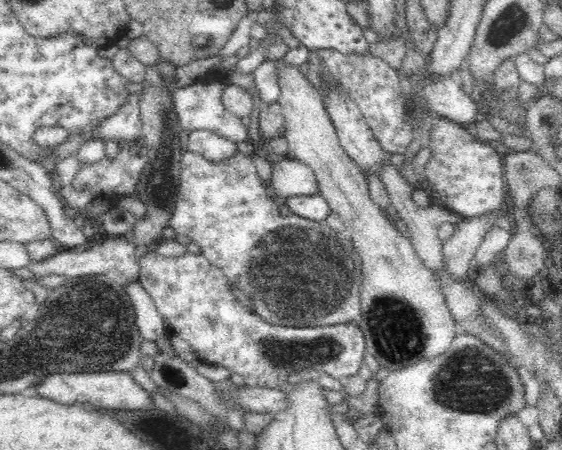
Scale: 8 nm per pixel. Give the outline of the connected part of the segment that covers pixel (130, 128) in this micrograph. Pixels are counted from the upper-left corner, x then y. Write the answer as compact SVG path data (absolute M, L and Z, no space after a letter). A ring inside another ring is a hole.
M129 94L126 103L113 116L106 118L94 131L78 135L94 133L102 140L112 138L119 144L138 143L143 142L142 126L140 98L137 94Z

